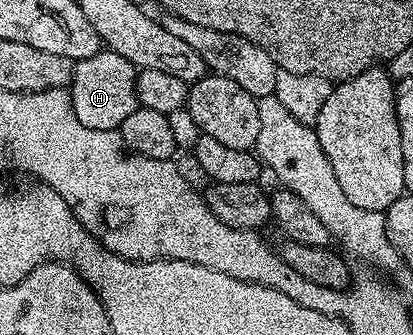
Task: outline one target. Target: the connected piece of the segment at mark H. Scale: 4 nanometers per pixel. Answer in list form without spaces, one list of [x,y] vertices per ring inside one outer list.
[[[103,50],[92,58],[84,58],[74,65],[74,73],[68,85],[72,98],[72,110],[76,118],[88,130],[118,130],[121,129],[124,118],[139,108],[136,82],[139,69],[134,67],[128,58],[120,58],[120,54]]]

